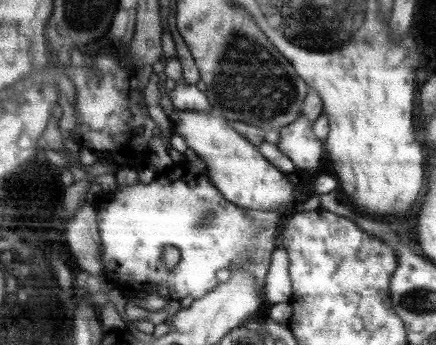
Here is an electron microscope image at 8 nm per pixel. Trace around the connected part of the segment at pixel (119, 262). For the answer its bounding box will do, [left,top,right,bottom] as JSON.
[93,160,280,301]

